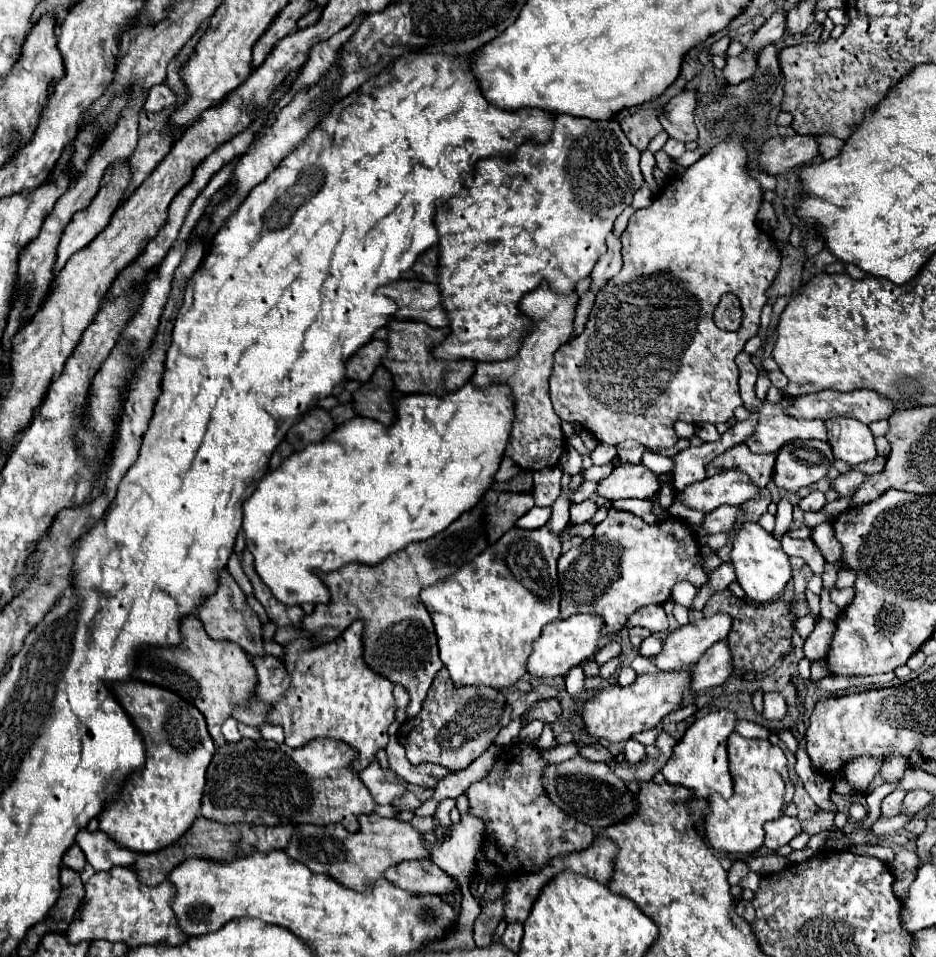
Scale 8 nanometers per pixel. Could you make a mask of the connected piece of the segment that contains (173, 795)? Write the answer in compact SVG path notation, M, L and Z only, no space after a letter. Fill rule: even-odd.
M130 680L114 684L114 694L144 738L146 764L128 778L120 798L100 814L100 830L136 854L152 854L174 844L194 824L202 806L206 768L216 748L200 710L174 692Z

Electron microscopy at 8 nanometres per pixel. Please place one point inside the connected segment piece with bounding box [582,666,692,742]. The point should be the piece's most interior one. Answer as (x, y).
(616, 713)

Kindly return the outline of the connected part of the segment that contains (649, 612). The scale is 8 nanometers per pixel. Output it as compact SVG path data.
M644 606L642 610L636 610L628 622L626 622L626 630L630 628L646 628L650 632L664 632L668 630L668 618L666 618L666 612L662 606Z

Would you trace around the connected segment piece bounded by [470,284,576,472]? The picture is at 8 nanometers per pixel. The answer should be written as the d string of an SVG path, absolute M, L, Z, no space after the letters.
M546 284L526 294L520 302L520 310L530 318L534 318L534 330L522 342L522 350L518 352L518 356L502 362L476 362L476 372L470 380L478 388L504 384L512 390L516 416L512 422L512 432L504 454L512 458L520 468L530 472L556 466L564 452L564 434L560 428L560 418L556 416L550 404L548 378L552 370L554 352L570 340L574 308L576 308L576 294L570 296L554 294L552 290L548 290Z

